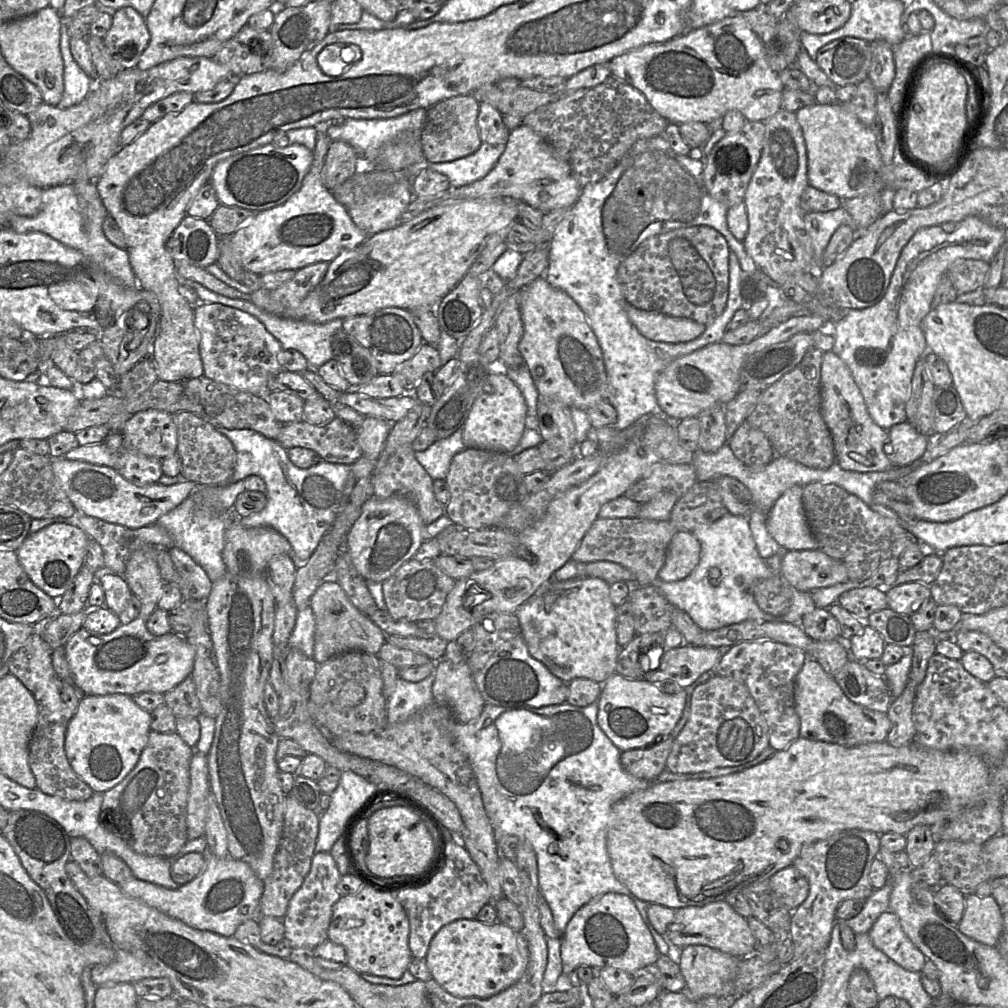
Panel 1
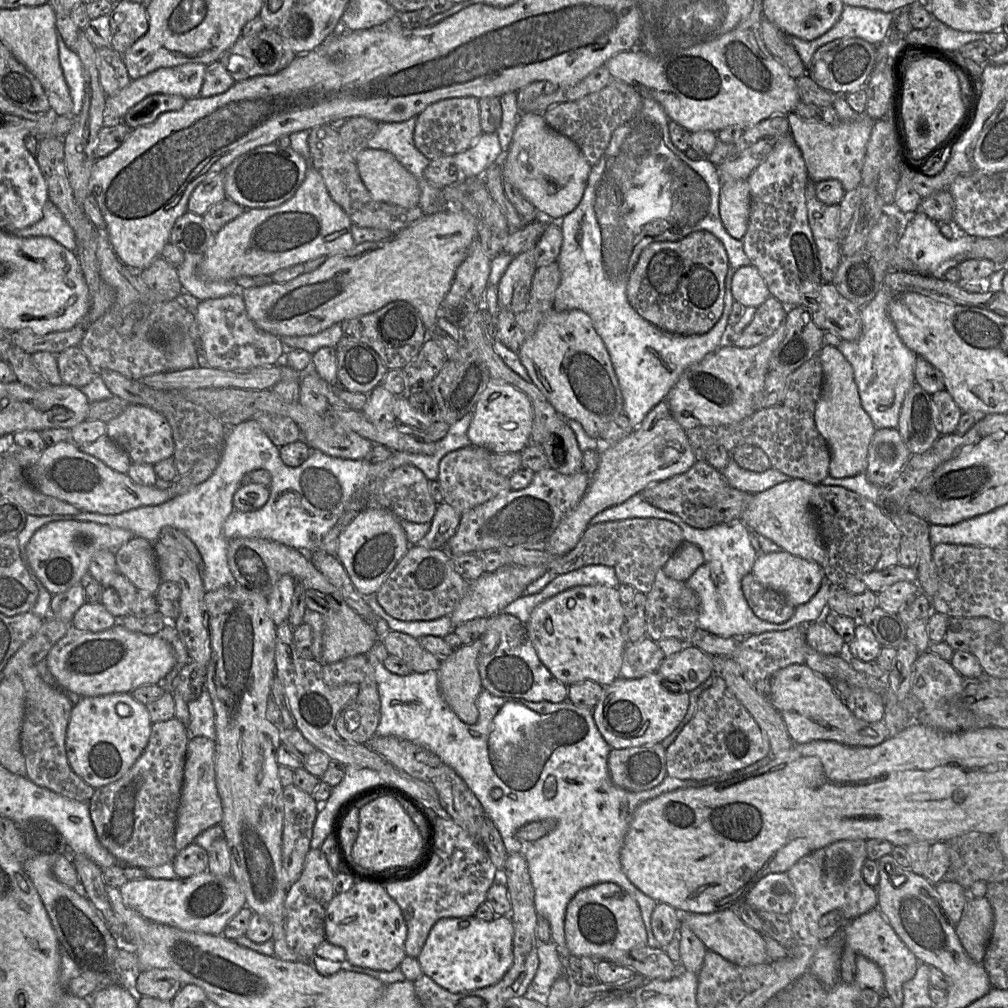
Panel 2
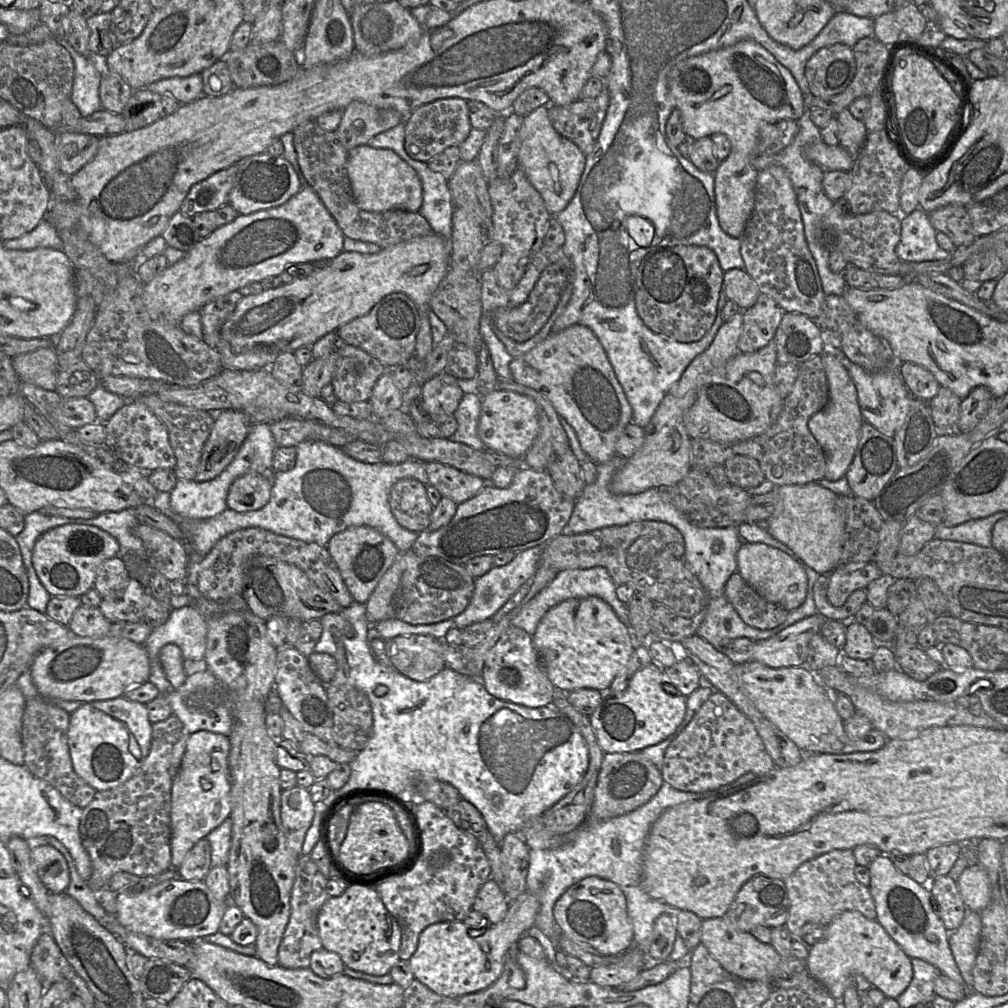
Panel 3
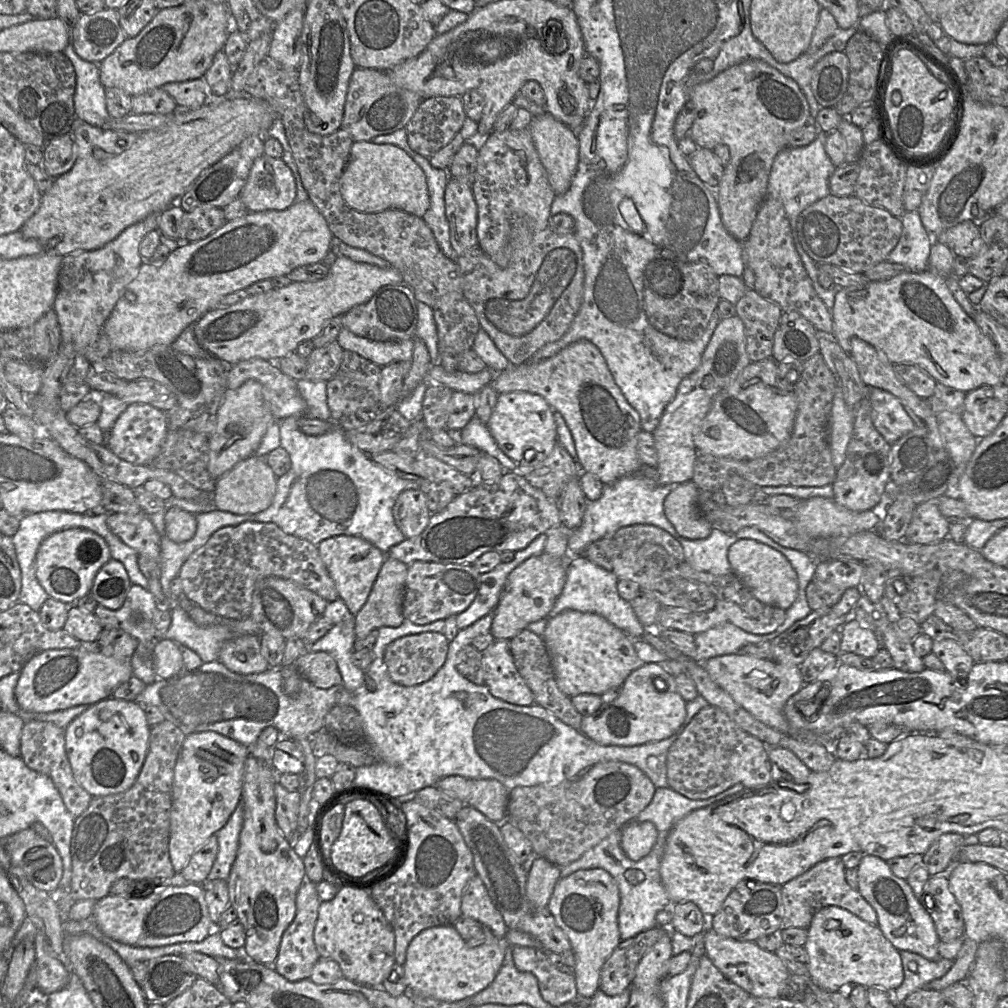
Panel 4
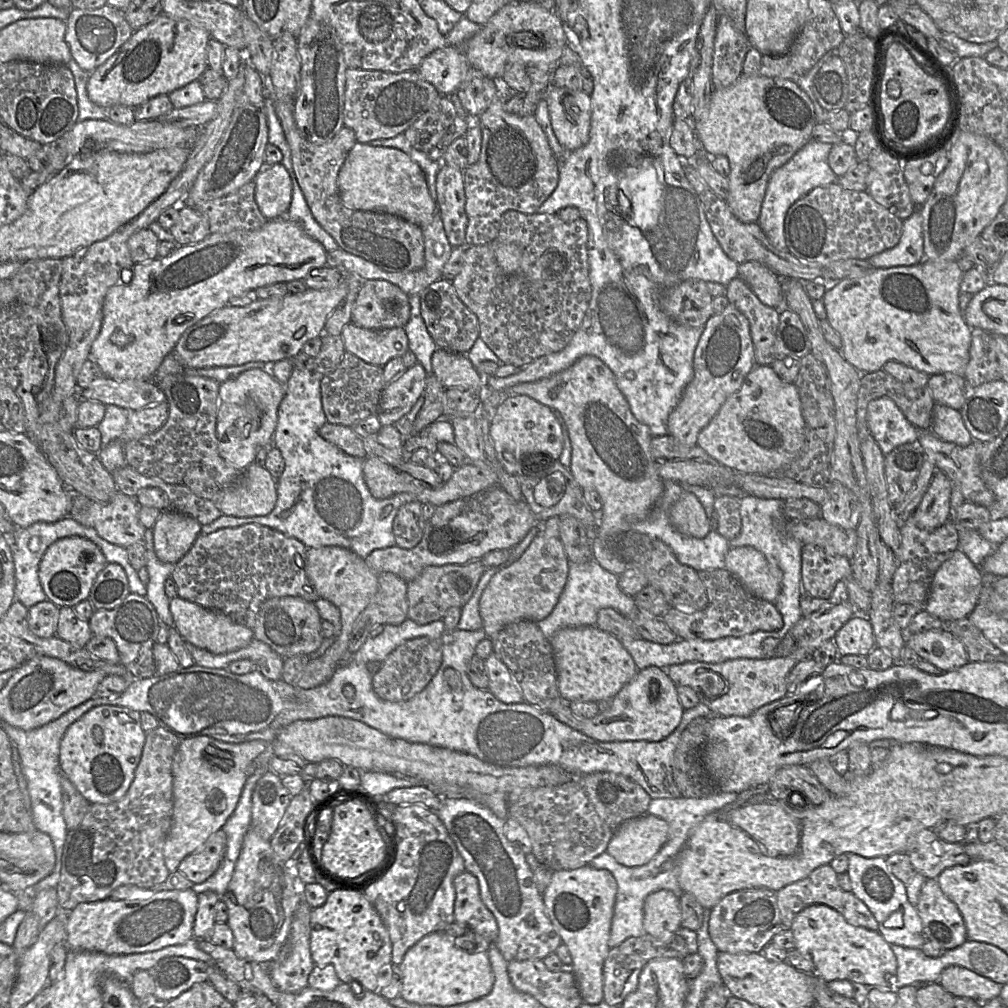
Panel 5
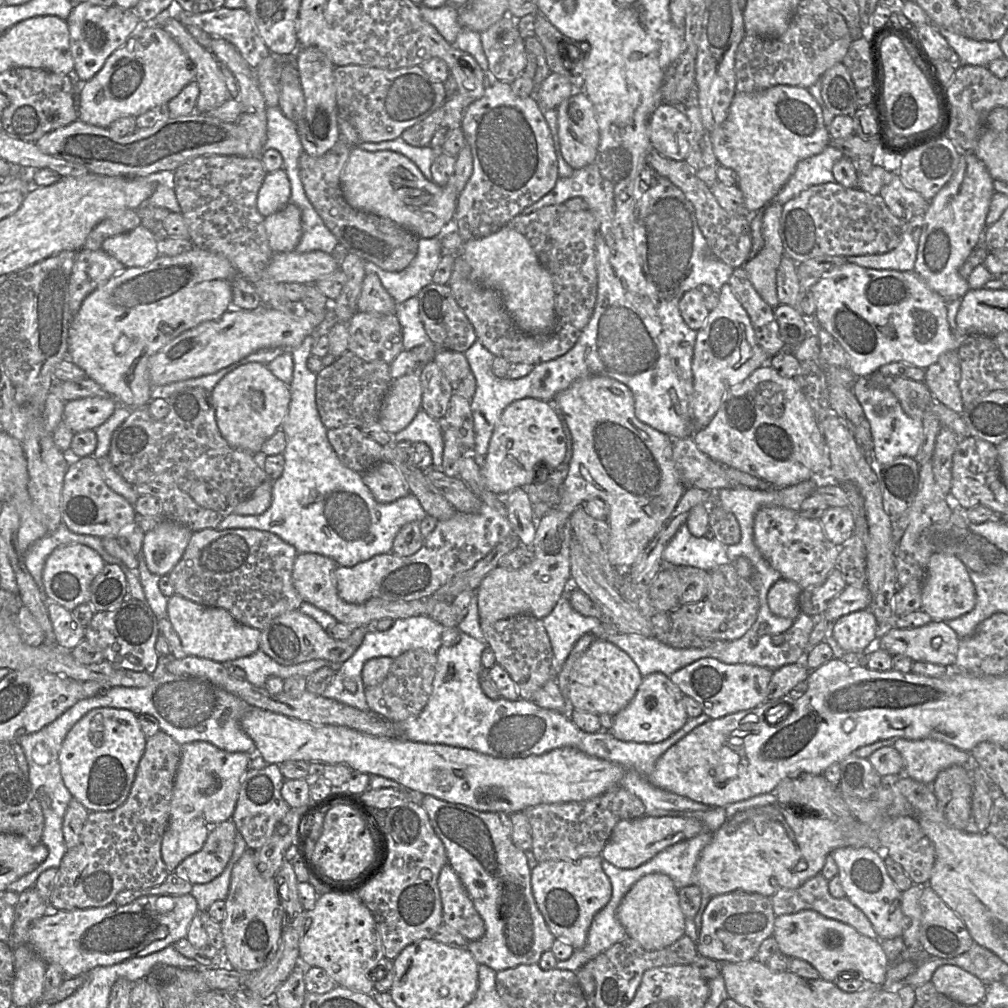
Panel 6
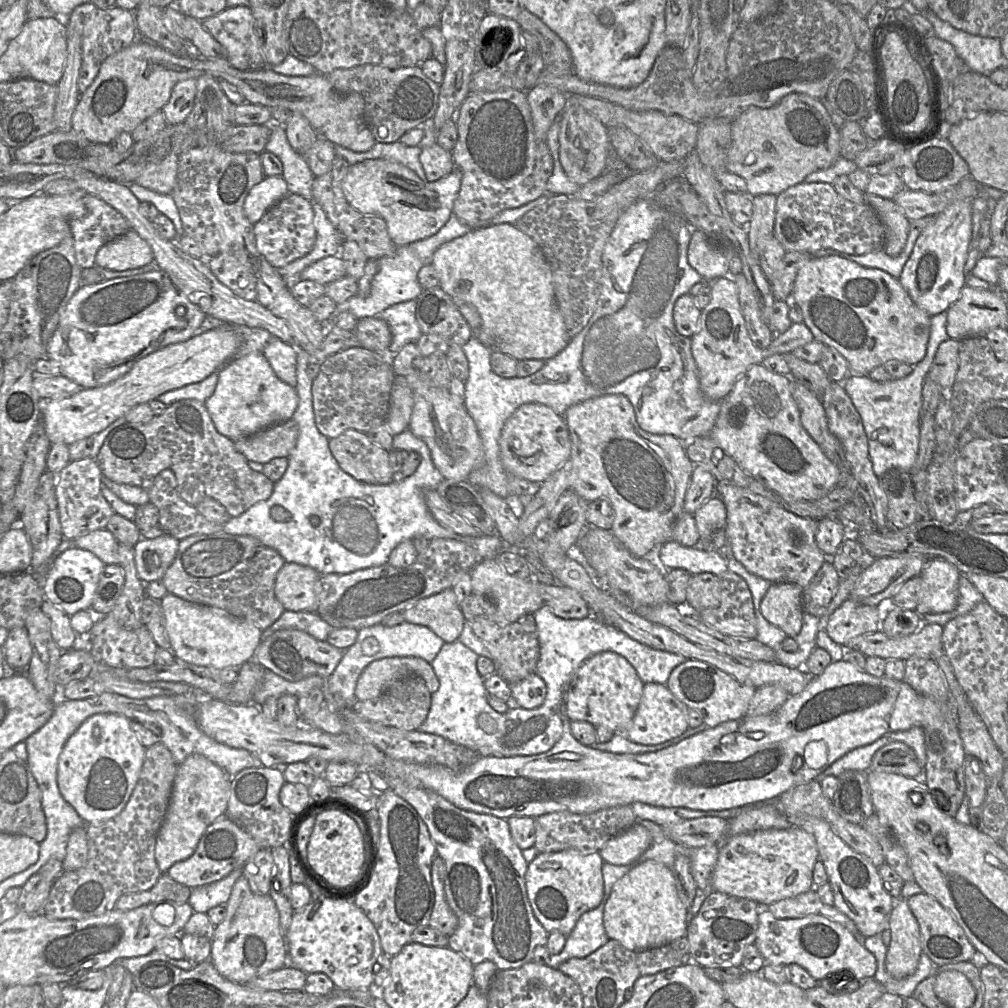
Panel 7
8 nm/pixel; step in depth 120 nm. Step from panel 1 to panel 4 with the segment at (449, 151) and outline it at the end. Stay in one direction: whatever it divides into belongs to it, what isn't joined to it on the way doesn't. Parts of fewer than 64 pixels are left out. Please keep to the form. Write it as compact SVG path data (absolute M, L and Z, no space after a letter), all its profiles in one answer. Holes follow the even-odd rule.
M434 96L423 99L404 127L407 131L407 141L410 148L426 158L431 158L461 130L466 117L459 96Z

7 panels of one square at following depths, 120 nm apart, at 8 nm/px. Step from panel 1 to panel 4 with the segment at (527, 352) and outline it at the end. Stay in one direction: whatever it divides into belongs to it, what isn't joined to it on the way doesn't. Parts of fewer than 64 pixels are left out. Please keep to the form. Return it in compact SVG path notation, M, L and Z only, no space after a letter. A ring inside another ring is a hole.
M590 341L571 343L545 360L510 366L495 376L491 386L499 394L528 392L544 398L564 418L575 443L581 471L596 475L604 485L641 468L637 439L642 430L640 416L616 384L598 347Z

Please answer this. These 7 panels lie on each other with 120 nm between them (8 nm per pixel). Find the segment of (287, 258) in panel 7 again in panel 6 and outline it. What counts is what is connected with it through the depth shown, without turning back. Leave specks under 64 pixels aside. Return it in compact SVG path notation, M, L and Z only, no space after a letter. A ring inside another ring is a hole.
M291 202L267 216L264 225L274 253L294 251L303 234L301 210Z

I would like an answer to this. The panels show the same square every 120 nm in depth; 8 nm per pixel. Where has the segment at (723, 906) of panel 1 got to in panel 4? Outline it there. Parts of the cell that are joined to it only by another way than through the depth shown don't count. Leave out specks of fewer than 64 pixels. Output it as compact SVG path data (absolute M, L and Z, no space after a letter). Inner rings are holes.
M708 928L703 933L707 956L714 966L732 983L758 998L784 997L790 972L782 960L772 952L761 949L756 942L737 941Z

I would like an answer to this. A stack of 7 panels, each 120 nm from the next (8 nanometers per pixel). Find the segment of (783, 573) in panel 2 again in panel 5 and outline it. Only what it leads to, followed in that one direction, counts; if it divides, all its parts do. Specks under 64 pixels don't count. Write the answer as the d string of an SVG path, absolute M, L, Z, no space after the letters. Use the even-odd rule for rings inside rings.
M751 546L730 548L726 570L757 598L774 604L781 592L782 571Z

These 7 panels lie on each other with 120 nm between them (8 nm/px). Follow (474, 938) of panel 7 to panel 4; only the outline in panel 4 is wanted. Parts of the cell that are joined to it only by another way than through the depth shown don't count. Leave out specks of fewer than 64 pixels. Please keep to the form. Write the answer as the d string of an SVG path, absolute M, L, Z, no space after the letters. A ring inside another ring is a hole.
M465 805L457 814L455 824L473 855L474 868L485 884L488 894L501 913L509 930L518 930L531 934L540 941L543 950L561 954L572 951L571 943L557 926L548 910L535 910L526 896L528 873L524 870L506 845L500 828L475 808Z

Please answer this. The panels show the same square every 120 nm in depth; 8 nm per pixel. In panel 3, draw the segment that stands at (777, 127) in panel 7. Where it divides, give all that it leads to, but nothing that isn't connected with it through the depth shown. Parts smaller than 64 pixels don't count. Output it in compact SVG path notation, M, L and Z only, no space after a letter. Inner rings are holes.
M751 39L682 60L670 71L668 87L675 107L683 115L683 129L687 138L696 140L722 133L731 143L730 155L720 162L714 174L715 200L722 230L731 237L741 238L754 210L759 171L753 167L752 160L756 156L759 130L767 123L780 120L798 121L806 109L804 94L791 72L762 45Z

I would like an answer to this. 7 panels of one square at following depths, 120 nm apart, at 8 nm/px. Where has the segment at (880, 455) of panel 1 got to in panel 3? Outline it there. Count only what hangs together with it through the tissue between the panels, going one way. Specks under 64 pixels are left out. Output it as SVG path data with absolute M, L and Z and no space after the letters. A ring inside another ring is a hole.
M823 352L821 356L828 379L829 402L823 410L809 419L808 428L826 452L825 478L836 481L843 478L850 467L858 445L860 429L865 420L861 414L857 390L848 369L834 354Z

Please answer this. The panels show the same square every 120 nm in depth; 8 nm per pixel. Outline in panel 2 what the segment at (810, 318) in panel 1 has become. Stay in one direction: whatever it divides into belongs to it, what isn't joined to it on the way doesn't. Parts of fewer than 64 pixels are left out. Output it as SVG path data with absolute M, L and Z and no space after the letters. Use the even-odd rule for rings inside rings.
M784 322L767 339L750 348L720 346L700 362L685 369L667 401L672 417L687 431L697 426L717 427L739 422L754 412L754 398L764 387L769 360L785 336Z

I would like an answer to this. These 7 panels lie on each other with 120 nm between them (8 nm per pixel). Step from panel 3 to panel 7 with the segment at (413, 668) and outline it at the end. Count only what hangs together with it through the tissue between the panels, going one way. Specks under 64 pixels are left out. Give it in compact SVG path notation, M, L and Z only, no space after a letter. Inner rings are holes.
M408 675L393 682L376 698L356 701L352 710L361 717L386 726L415 731L425 721L431 703L431 693L425 681L416 675Z

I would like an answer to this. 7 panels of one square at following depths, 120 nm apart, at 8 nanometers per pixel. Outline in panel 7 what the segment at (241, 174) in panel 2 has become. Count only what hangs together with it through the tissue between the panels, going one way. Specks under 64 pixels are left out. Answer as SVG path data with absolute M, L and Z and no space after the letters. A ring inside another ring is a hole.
M267 176L249 191L244 201L244 214L252 224L256 224L287 194L288 185L282 176Z

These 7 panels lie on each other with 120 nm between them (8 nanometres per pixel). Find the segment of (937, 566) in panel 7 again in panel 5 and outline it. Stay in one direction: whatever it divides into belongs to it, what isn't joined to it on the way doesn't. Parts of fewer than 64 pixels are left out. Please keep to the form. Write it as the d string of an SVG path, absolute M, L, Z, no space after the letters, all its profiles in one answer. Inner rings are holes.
M955 550L936 571L925 609L944 622L968 617L978 604L982 578L982 568L974 565L962 550Z

